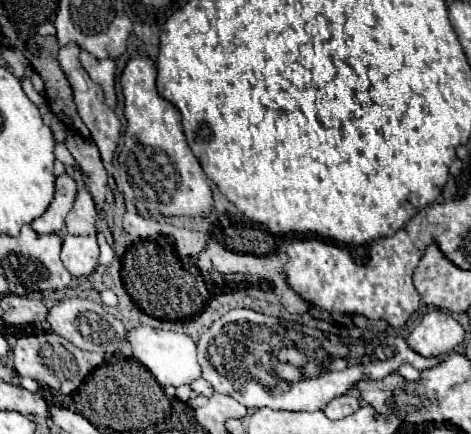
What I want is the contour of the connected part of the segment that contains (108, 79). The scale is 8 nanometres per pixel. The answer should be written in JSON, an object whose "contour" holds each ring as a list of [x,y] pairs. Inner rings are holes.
{"contour":[[[87,50],[81,52],[81,64],[89,72],[91,80],[103,88],[107,106],[115,108],[115,62],[111,58],[99,60],[93,54],[87,54]]]}

